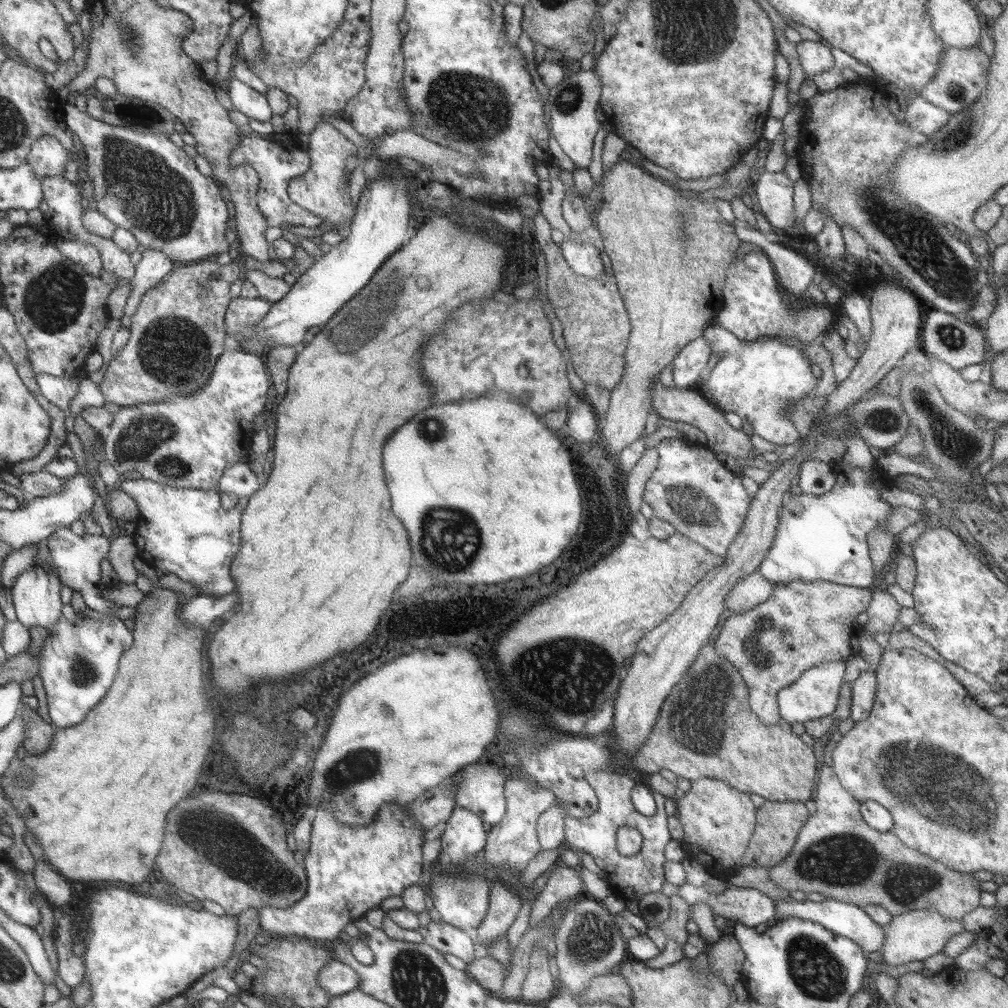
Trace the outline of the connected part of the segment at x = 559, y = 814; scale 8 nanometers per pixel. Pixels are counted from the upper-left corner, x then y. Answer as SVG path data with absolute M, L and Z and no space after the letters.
M556 803L541 815L537 827L542 850L552 850L564 845L566 831L564 819L566 810Z

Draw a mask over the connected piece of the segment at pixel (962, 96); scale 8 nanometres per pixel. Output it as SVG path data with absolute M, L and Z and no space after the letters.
M945 47L945 56L937 66L937 76L925 86L920 96L938 108L946 110L951 116L968 108L986 90L990 58L980 47L952 48Z

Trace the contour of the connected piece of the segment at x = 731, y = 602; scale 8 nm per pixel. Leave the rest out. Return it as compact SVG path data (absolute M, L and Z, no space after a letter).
M760 572L741 578L733 586L734 590L726 601L730 615L746 612L762 604L774 594L774 587L775 584L766 580Z

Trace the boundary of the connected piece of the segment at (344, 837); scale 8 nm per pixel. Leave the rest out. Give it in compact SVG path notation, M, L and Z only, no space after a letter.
M386 806L372 822L364 826L350 826L341 822L333 810L316 809L316 818L311 823L311 839L308 852L304 858L306 874L309 875L309 892L306 898L294 903L291 907L266 907L258 910L260 929L270 937L297 937L316 942L331 942L340 937L347 924L355 923L369 910L376 909L378 904L388 896L401 896L410 886L418 884L422 878L422 826L414 822L413 812L409 806Z

